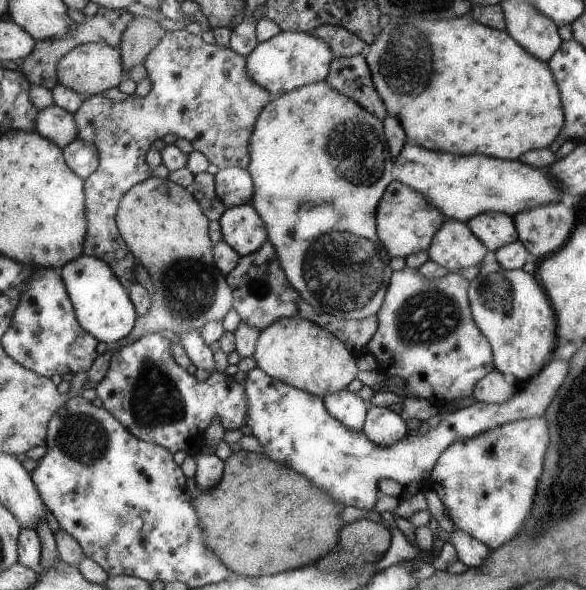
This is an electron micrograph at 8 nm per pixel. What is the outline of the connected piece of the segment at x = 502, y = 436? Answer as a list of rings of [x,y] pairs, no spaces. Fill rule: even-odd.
[[[544,415],[514,420],[491,427],[468,439],[452,442],[426,476],[427,489],[434,491],[448,509],[447,517],[491,552],[519,533],[536,498],[544,470],[547,421]]]

